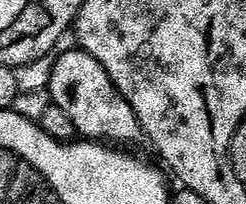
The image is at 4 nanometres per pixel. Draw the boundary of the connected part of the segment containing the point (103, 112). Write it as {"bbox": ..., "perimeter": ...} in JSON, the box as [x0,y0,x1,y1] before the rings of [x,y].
{"bbox":[48,50,144,146],"perimeter":[[[77,50],[59,55],[56,60],[48,89],[53,104],[72,118],[79,137],[90,142],[117,142],[122,146],[134,146],[130,144],[143,139],[144,133],[132,106],[128,106],[124,94],[120,94],[112,78],[108,78],[108,70],[104,70],[92,54]]]}

